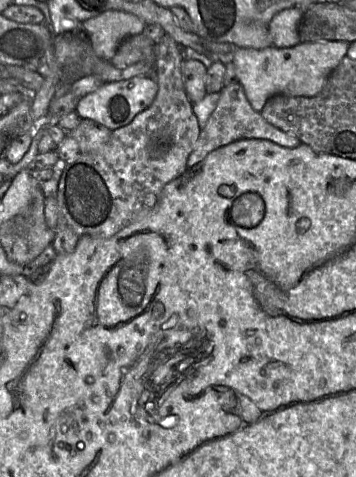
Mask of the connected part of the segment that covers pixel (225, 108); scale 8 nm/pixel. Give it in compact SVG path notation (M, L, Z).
M236 82L224 86L220 92L219 100L206 125L200 130L195 146L187 159L187 167L190 168L199 163L211 151L241 139L266 139L288 148L295 148L301 143L297 137L271 125L258 111L255 111L245 95L242 85Z

